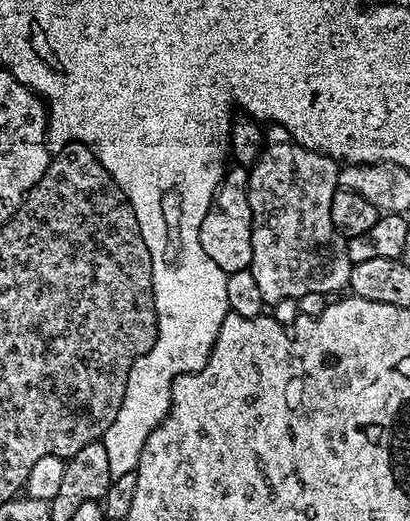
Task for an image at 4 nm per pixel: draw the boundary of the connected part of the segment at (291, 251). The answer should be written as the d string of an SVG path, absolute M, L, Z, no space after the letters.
M272 125L266 131L265 138L264 148L260 152L260 156L255 164L250 167L250 174L248 176L248 202L249 207L252 208L252 262L249 269L253 274L253 279L257 280L258 291L261 292L264 303L287 302L290 298L307 298L310 294L331 294L334 290L341 289L342 286L344 289L350 283L353 264L349 260L347 238L339 234L337 228L334 227L333 219L330 215L330 204L339 186L340 167L335 159L330 158L327 154L318 154L301 144L297 144L291 138L291 133L284 126Z

